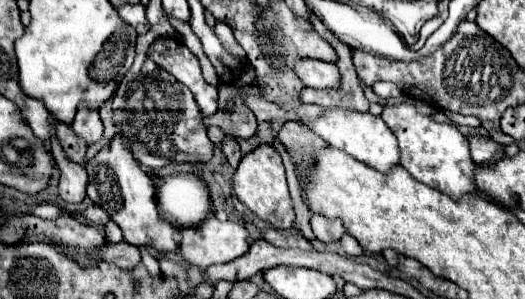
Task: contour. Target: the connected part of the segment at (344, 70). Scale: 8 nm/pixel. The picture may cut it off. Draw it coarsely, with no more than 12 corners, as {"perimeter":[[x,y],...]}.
{"perimeter":[[315,16],[313,28],[337,50],[339,90],[305,88],[301,102],[367,112],[351,48]]}

